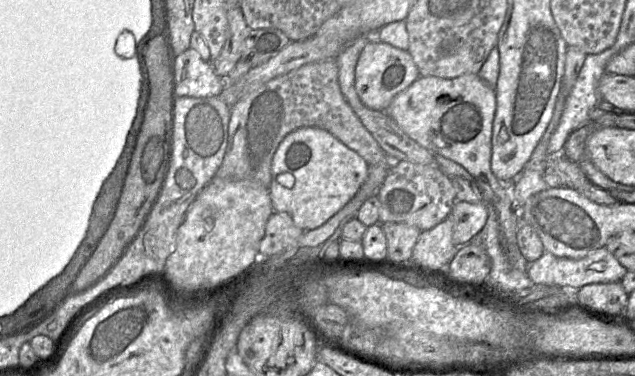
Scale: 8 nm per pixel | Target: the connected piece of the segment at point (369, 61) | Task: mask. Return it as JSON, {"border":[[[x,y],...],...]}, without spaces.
{"border":[[[372,37],[361,50],[355,65],[354,85],[364,106],[385,111],[392,99],[420,76],[407,50],[396,48]]]}

